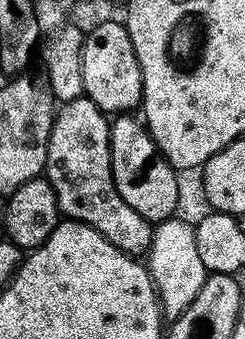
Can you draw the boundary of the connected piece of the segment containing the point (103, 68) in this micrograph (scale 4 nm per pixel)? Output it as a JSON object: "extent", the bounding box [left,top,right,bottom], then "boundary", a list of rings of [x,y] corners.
{"extent":[81,21,143,114],"boundary":[[[105,21],[85,33],[81,47],[84,95],[95,102],[106,114],[125,114],[141,103],[143,78],[139,70],[139,58],[135,58],[135,46],[131,46],[131,34],[124,24]]]}

